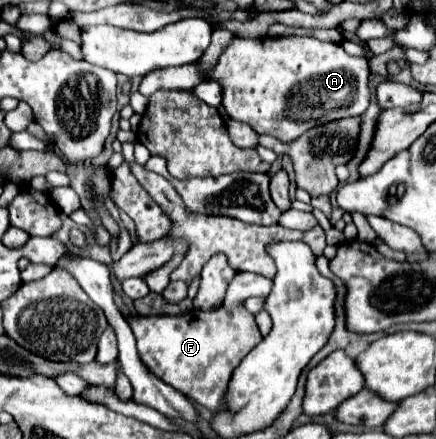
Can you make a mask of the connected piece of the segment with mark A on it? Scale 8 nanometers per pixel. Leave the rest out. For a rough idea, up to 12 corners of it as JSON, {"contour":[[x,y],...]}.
{"contour":[[234,37],[212,71],[138,91],[224,85],[230,117],[282,143],[360,117],[368,61],[312,37]]}

